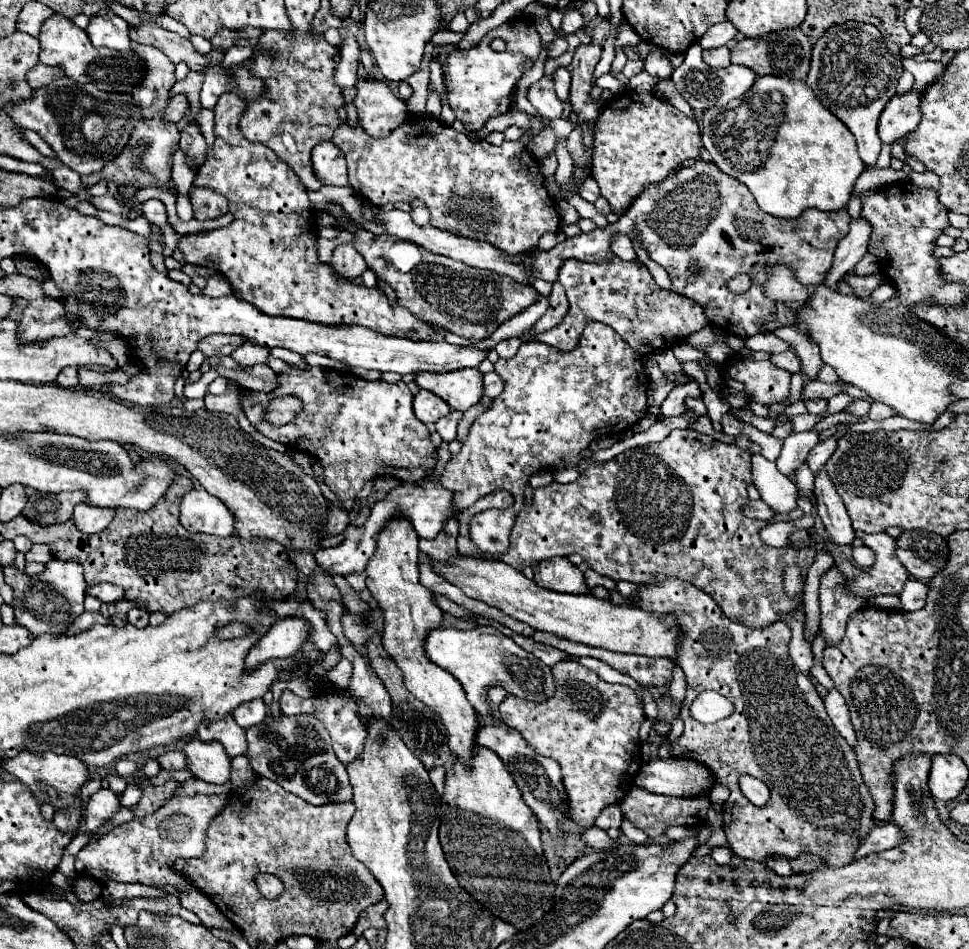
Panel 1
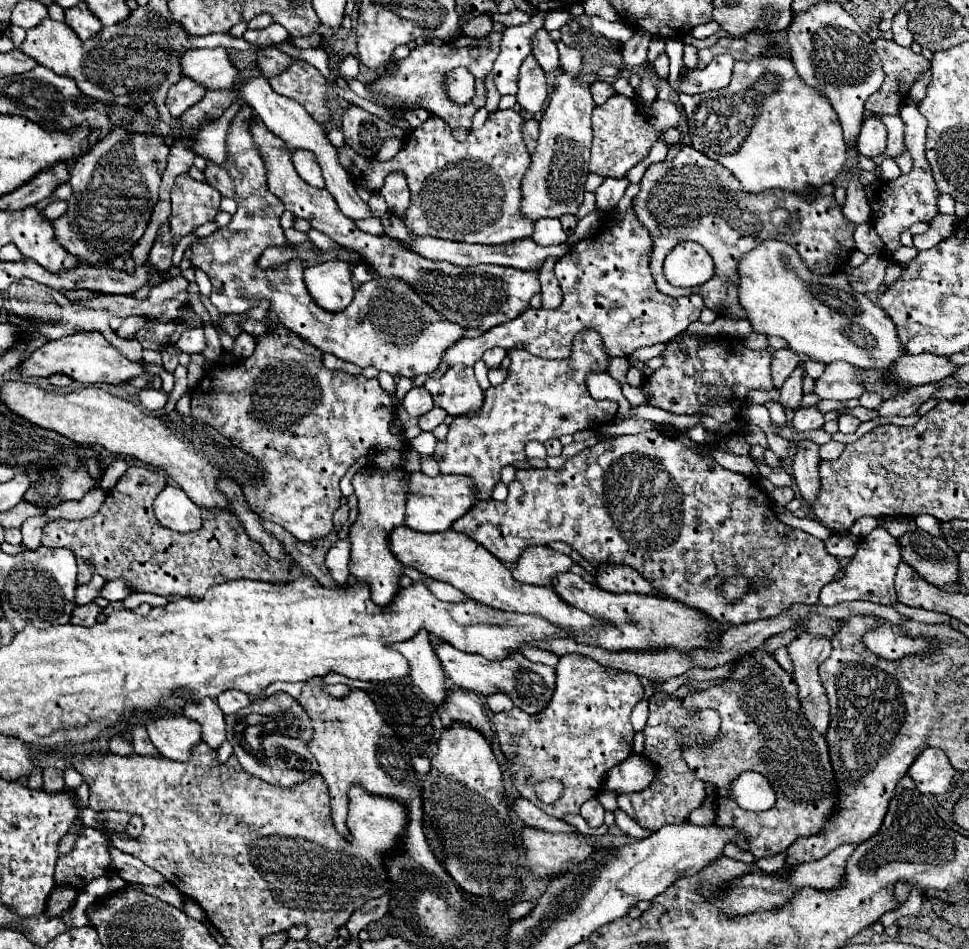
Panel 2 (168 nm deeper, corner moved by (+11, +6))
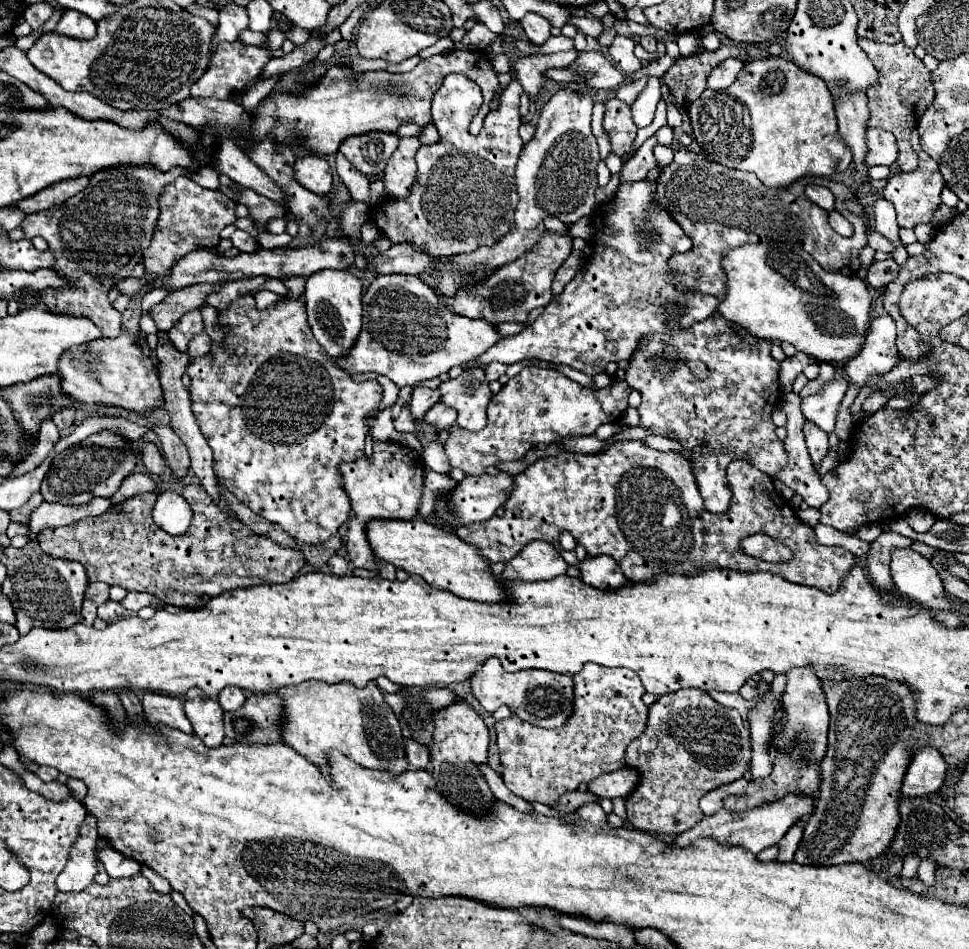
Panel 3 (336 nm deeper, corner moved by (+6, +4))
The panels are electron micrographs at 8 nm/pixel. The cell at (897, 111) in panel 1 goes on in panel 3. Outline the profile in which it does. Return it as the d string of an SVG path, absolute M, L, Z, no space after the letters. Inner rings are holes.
M868 129L866 133L868 137L868 155L866 155L866 163L872 165L892 165L896 161L896 139L890 131L882 131L882 129Z

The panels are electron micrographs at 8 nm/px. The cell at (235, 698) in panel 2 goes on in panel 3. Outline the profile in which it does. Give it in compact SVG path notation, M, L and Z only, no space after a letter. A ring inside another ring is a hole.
M226 687L220 695L218 695L218 703L222 705L224 711L236 711L238 707L242 707L246 703L246 695L242 689L238 687Z

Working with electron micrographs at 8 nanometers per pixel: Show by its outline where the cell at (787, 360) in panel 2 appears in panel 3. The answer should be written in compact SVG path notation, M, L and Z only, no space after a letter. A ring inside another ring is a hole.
M796 353L792 357L786 357L780 363L780 373L778 373L778 383L782 391L792 391L792 383L794 379L804 371L804 367L808 363L814 363L814 357L806 355L806 353Z

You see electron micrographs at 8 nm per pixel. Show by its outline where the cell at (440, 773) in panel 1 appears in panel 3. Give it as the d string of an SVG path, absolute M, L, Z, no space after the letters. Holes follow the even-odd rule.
M416 741L406 743L406 757L408 757L410 765L416 767L416 769L428 769L430 767L428 747L424 747L424 745L416 743Z

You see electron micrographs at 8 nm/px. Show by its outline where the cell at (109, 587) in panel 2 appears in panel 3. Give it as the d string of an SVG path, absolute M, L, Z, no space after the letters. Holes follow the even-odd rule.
M130 591L126 593L126 597L120 601L128 611L140 611L142 607L150 605L154 609L160 609L162 607L162 601L156 597L156 595L150 595L150 593L140 593L140 591Z

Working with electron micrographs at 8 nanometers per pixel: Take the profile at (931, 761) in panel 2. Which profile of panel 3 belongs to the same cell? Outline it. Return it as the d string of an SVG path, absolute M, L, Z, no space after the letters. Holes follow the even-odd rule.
M932 747L918 749L916 755L912 755L912 761L908 765L904 783L902 783L902 795L908 797L922 797L936 793L946 779L948 765L940 751Z

